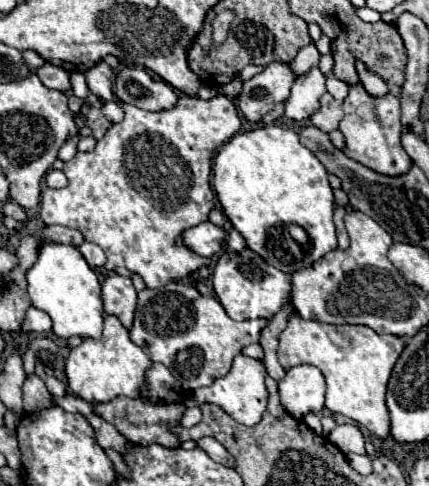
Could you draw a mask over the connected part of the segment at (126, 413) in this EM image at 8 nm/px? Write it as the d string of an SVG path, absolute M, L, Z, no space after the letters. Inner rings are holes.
M117 396L111 402L95 404L93 410L103 420L107 420L109 424L113 424L127 440L131 440L135 444L151 444L151 442L157 442L157 444L161 444L165 448L177 448L181 444L181 440L173 432L173 428L179 426L179 422L181 422L181 416L183 416L183 410L185 410L183 404L149 404L149 402L141 400L141 398Z

